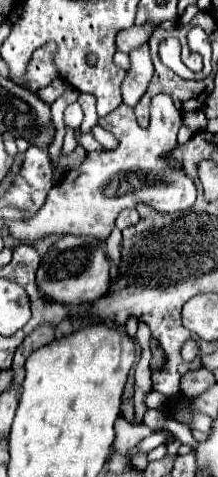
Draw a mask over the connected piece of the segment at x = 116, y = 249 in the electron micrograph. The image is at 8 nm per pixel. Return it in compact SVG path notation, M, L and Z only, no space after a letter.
M115 227L106 241L107 253L112 258L116 267L120 264L122 250L122 232Z

